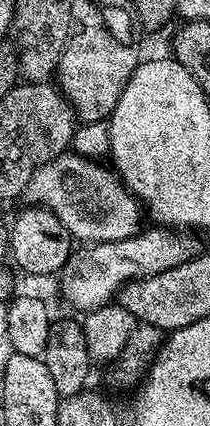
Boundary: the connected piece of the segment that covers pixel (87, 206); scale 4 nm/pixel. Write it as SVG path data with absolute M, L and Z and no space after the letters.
M66 151L43 165L26 190L27 200L31 204L52 209L73 238L77 242L82 241L80 243L120 241L132 236L138 229L136 224L140 221L140 213L136 210L137 202L130 196L119 176L107 164L100 164L104 163Z

